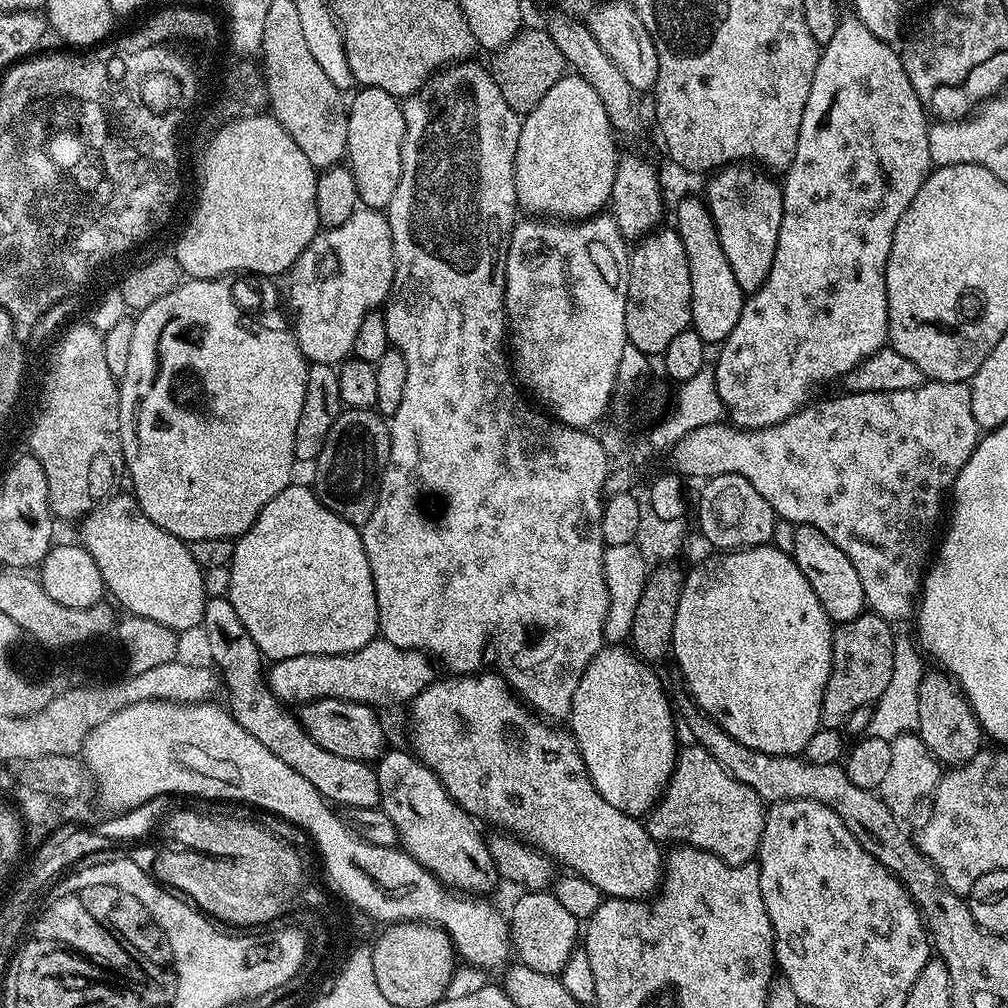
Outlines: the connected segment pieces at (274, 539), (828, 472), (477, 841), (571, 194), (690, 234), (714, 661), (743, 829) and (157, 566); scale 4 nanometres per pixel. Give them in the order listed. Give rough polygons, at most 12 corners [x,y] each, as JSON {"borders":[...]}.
{"borders":[[[299,482],[235,541],[228,601],[260,655],[380,631],[364,537]],[[965,382],[849,392],[692,430],[738,474],[918,607],[932,527],[982,430]],[[411,751],[374,764],[399,847],[461,894],[498,884],[477,821]],[[566,74],[521,119],[516,202],[601,215],[618,151],[598,90]],[[701,197],[674,205],[690,266],[691,331],[719,346],[738,326],[738,286]],[[789,553],[687,569],[671,655],[742,746],[820,731],[832,629]],[[700,744],[646,827],[727,864],[760,851],[765,801]],[[113,494],[79,543],[124,612],[179,634],[204,623],[185,541]]]}

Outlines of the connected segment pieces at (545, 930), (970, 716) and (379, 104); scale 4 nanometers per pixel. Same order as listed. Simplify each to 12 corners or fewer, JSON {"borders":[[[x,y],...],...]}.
{"borders":[[[524,890],[507,917],[510,948],[559,976],[581,921],[548,890]],[[925,671],[916,732],[941,765],[986,740],[956,681]],[[361,87],[346,164],[360,204],[387,209],[402,178],[401,101]]]}

